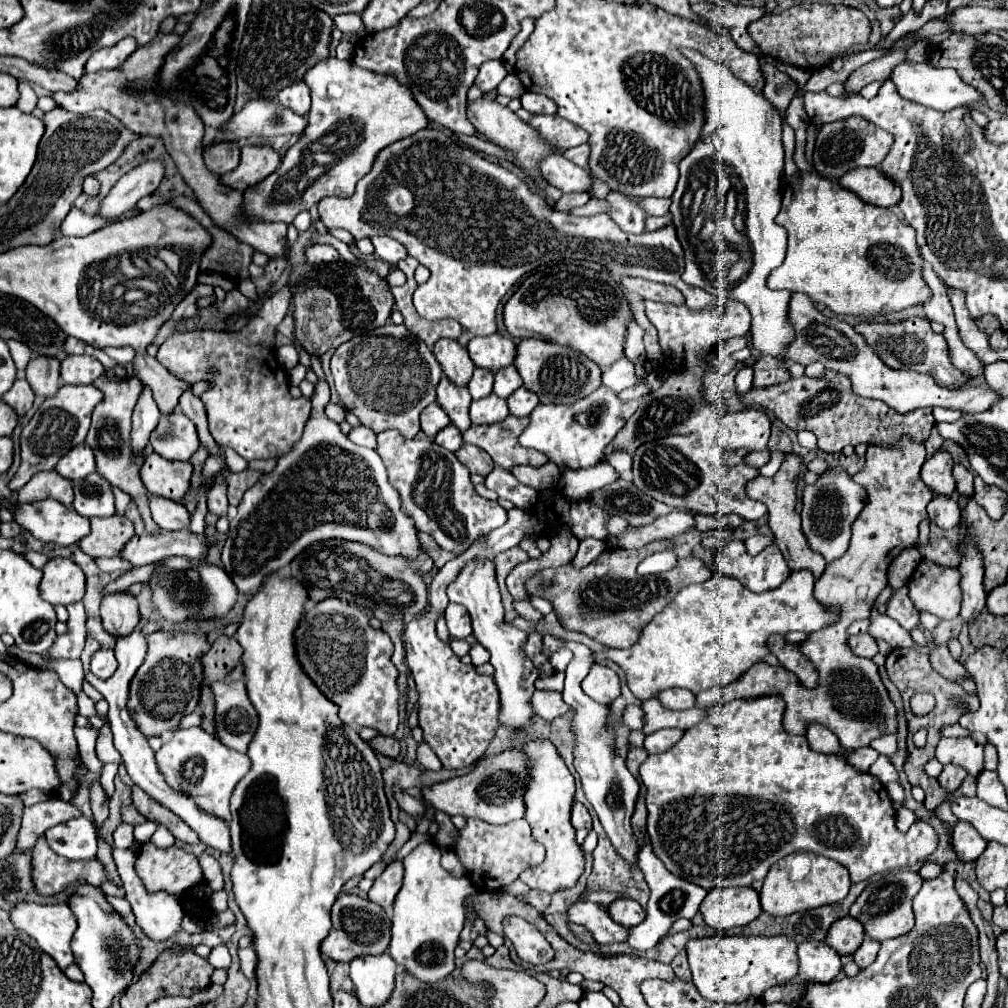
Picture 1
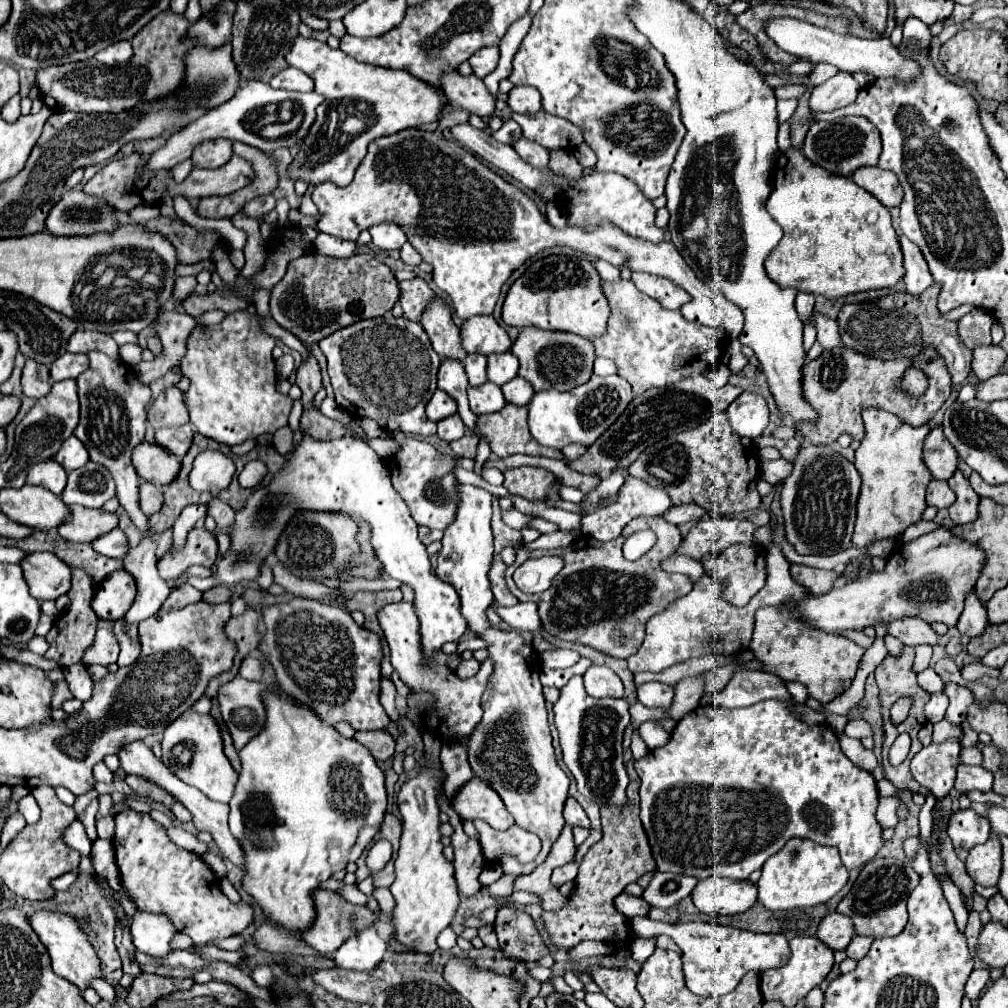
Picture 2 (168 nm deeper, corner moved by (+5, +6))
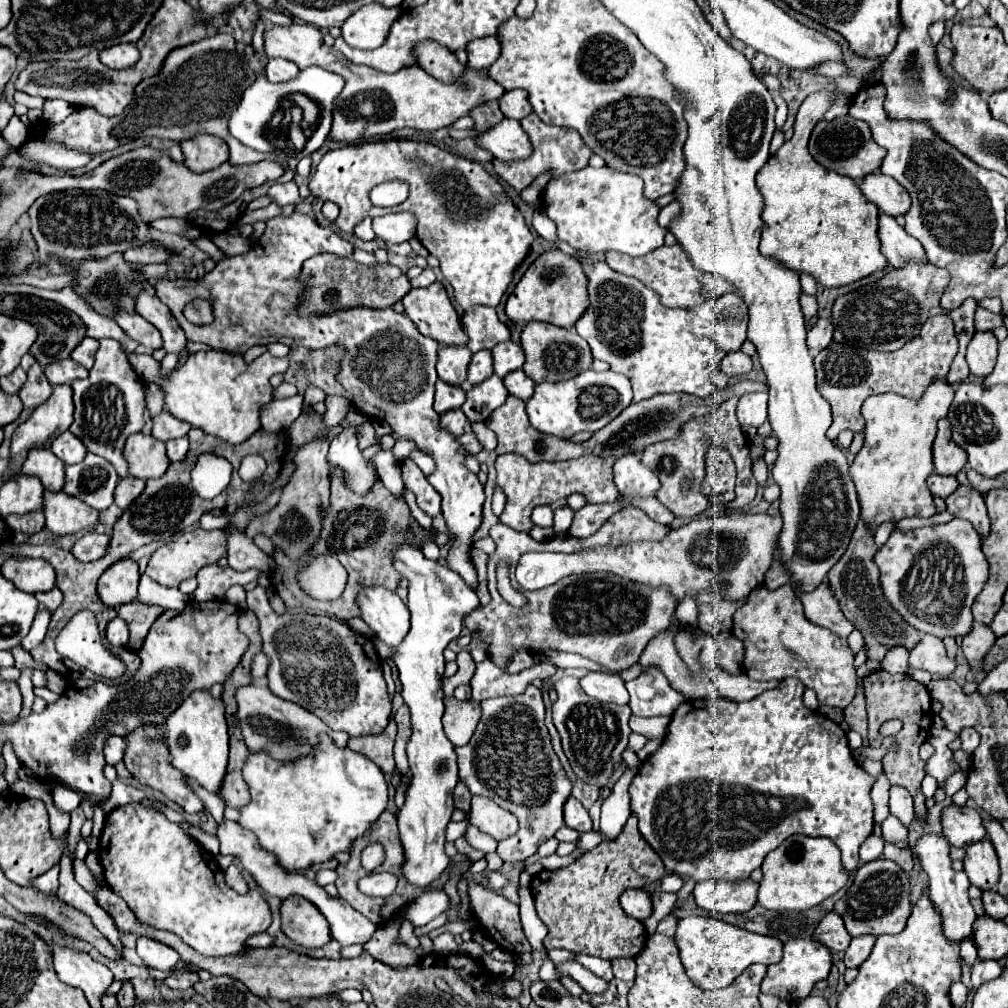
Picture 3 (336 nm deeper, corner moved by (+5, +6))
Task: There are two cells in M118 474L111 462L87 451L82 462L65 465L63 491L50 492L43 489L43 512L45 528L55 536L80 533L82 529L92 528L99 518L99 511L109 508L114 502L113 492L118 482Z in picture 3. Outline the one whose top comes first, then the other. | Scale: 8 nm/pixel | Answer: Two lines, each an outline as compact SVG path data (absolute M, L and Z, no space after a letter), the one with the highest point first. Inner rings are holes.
M87 451L82 462L65 465L63 491L96 511L103 511L114 502L113 492L118 480L118 474L111 462Z
M45 489L41 512L45 518L45 528L61 537L92 528L99 518L99 511L82 500L64 491L50 492Z

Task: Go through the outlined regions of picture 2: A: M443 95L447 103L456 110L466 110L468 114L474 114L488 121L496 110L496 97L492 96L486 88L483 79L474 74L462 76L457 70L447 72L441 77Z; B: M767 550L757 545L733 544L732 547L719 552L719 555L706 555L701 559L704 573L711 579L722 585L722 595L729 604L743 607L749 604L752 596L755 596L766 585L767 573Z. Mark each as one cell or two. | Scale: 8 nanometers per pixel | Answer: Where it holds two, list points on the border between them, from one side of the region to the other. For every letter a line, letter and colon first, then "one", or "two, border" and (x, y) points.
A: one
B: one

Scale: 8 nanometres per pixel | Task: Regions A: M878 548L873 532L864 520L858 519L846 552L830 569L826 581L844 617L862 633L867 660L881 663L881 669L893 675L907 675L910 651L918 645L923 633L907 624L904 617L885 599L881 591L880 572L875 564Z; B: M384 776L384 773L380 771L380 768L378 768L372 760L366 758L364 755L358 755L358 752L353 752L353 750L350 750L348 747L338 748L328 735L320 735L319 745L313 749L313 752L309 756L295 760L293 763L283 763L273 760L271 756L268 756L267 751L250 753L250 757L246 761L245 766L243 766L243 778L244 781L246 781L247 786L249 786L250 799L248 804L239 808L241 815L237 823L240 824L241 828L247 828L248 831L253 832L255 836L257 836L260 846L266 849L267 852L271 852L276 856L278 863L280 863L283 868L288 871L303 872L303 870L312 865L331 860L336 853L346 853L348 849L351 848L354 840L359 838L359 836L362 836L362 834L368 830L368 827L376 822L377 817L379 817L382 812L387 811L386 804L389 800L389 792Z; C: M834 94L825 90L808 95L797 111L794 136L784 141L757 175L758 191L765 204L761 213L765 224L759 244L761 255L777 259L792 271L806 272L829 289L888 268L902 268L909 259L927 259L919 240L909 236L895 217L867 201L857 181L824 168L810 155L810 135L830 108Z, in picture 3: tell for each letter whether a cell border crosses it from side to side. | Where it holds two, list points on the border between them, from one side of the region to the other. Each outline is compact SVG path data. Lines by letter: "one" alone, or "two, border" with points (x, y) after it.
A: two, border (909, 651), (901, 645), (896, 645), (885, 654), (882, 662)
B: one
C: two, border (879, 211), (877, 216), (877, 238), (879, 240), (879, 249), (888, 267)

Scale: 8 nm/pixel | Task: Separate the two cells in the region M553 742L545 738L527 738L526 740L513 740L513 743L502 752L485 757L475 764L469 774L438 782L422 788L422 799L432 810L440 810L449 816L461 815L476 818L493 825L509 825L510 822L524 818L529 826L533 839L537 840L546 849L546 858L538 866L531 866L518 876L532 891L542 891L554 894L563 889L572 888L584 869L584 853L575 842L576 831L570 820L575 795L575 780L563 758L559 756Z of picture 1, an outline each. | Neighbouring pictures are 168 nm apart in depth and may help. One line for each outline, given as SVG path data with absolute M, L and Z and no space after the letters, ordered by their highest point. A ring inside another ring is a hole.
M545 738L513 740L514 749L526 758L526 784L522 791L524 819L531 826L533 839L546 849L546 858L538 866L531 866L518 876L532 891L554 894L572 888L584 869L584 853L575 842L576 831L570 820L575 795L575 780L553 742Z
M509 746L502 752L482 759L465 776L423 786L422 799L432 810L446 812L451 817L461 815L488 824L509 825L510 822L524 818L522 791L525 791L526 777L526 758L520 750Z

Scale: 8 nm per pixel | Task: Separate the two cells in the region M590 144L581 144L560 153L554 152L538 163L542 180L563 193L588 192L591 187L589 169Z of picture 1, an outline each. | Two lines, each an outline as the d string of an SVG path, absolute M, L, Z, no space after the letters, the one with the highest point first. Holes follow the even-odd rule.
M581 144L577 147L568 148L561 152L567 160L582 169L589 169L590 144Z
M551 154L538 163L542 180L556 186L563 193L588 192L591 187L590 169L582 169L567 160L563 154Z

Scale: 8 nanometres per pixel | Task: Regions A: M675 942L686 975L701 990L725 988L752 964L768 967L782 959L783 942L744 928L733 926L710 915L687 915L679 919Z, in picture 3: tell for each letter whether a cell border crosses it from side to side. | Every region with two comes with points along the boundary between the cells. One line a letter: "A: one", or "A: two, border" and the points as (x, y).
A: one

